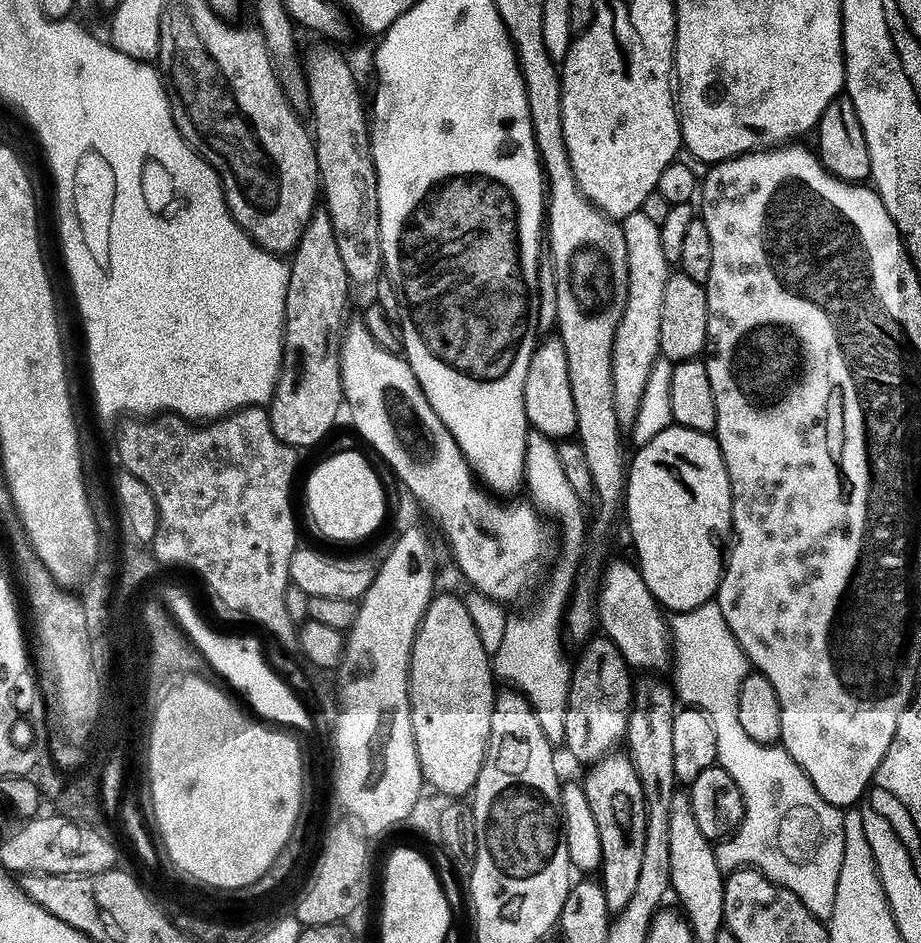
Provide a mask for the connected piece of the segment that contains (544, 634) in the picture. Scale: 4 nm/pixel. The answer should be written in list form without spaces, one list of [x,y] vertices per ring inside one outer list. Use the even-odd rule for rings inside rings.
[[[557,594],[556,600],[548,600],[548,596],[541,600],[536,596],[532,606],[525,616],[505,626],[500,636],[500,645],[496,652],[494,648],[490,663],[493,673],[508,683],[505,685],[521,692],[532,703],[532,709],[538,714],[538,722],[542,722],[542,730],[546,730],[546,738],[553,745],[560,746],[564,743],[570,679],[570,660],[564,657],[565,645],[562,643],[566,605],[562,602],[562,596]],[[536,636],[540,636],[540,652],[532,648],[532,640],[536,640]]]

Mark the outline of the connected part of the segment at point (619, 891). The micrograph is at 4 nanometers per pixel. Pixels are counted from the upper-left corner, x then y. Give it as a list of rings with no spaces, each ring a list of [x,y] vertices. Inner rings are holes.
[[[609,754],[597,760],[587,769],[582,777],[586,802],[590,802],[590,810],[594,814],[594,823],[598,826],[598,838],[602,838],[602,862],[598,869],[599,883],[604,886],[606,906],[609,913],[623,912],[634,898],[634,890],[638,887],[638,873],[642,871],[642,852],[646,846],[646,826],[648,812],[644,808],[644,791],[642,782],[632,765],[632,757],[628,754]]]

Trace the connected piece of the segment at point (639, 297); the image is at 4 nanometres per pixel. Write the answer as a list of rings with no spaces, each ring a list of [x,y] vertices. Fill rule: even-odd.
[[[641,210],[623,217],[622,227],[626,238],[626,266],[628,267],[628,293],[618,330],[612,347],[612,389],[616,420],[622,426],[636,421],[638,406],[650,378],[650,370],[660,356],[658,322],[662,318],[662,290],[670,275],[670,261],[662,251],[662,234],[657,217],[647,216]]]

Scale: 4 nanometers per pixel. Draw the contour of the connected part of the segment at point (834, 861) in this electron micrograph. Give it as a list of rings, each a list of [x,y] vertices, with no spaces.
[[[709,602],[698,606],[694,610],[686,610],[685,612],[675,613],[670,620],[670,660],[676,664],[676,680],[674,679],[674,692],[677,697],[685,705],[701,708],[701,710],[710,718],[710,726],[714,726],[714,738],[718,742],[718,754],[716,755],[716,763],[726,770],[726,774],[730,774],[730,778],[734,778],[734,782],[738,786],[738,790],[744,799],[744,817],[740,820],[735,832],[731,833],[730,838],[725,838],[715,845],[716,861],[720,867],[720,871],[727,874],[735,872],[737,868],[755,868],[761,872],[766,878],[770,878],[776,884],[782,885],[786,890],[790,890],[802,902],[802,906],[806,906],[806,910],[810,910],[810,914],[814,914],[820,921],[827,922],[834,914],[834,894],[838,894],[838,870],[842,870],[842,850],[844,849],[844,812],[839,808],[835,808],[833,804],[828,804],[826,798],[822,798],[822,794],[818,794],[818,790],[814,790],[814,782],[810,782],[808,775],[802,770],[802,766],[798,766],[798,762],[794,762],[794,758],[790,758],[790,754],[779,743],[763,744],[762,742],[754,742],[754,738],[750,738],[750,734],[746,734],[745,728],[738,719],[738,690],[742,686],[742,682],[750,671],[750,665],[746,654],[742,650],[740,643],[734,638],[734,634],[730,630],[730,626],[726,626],[726,618],[722,618],[722,610],[714,602]]]

